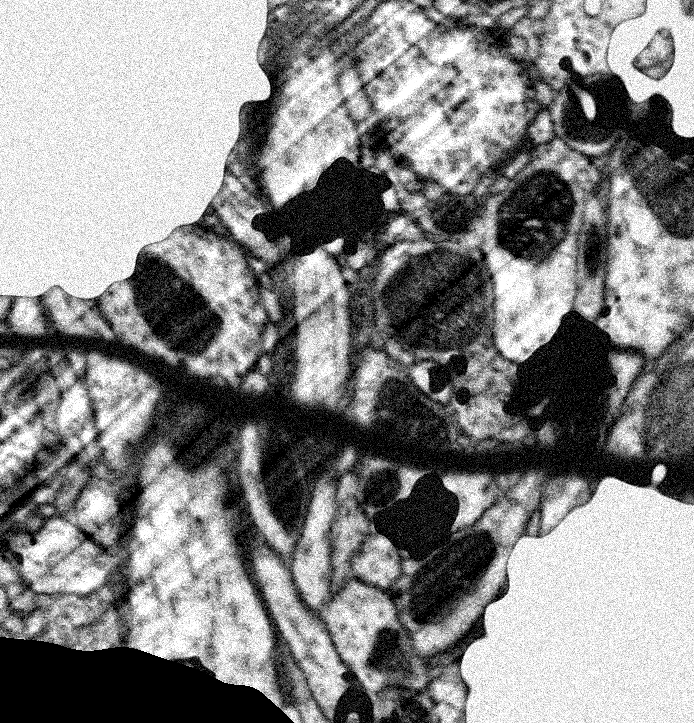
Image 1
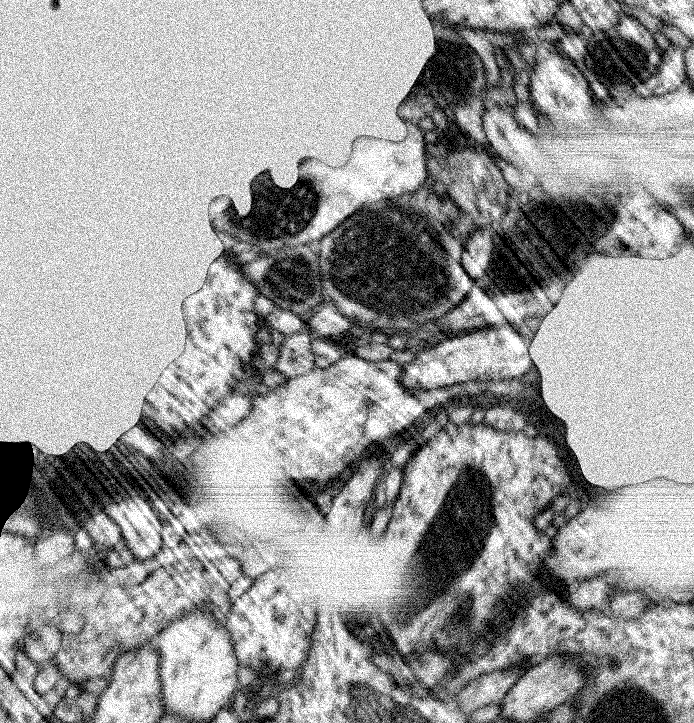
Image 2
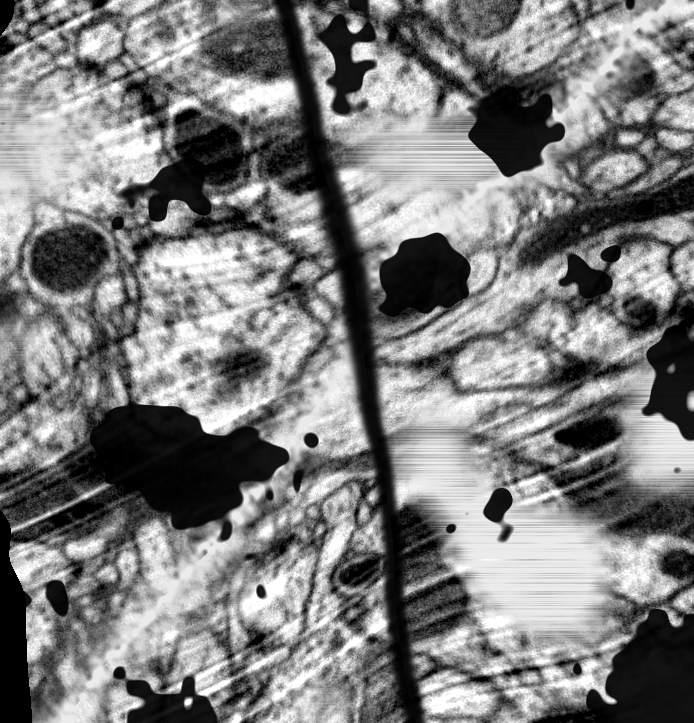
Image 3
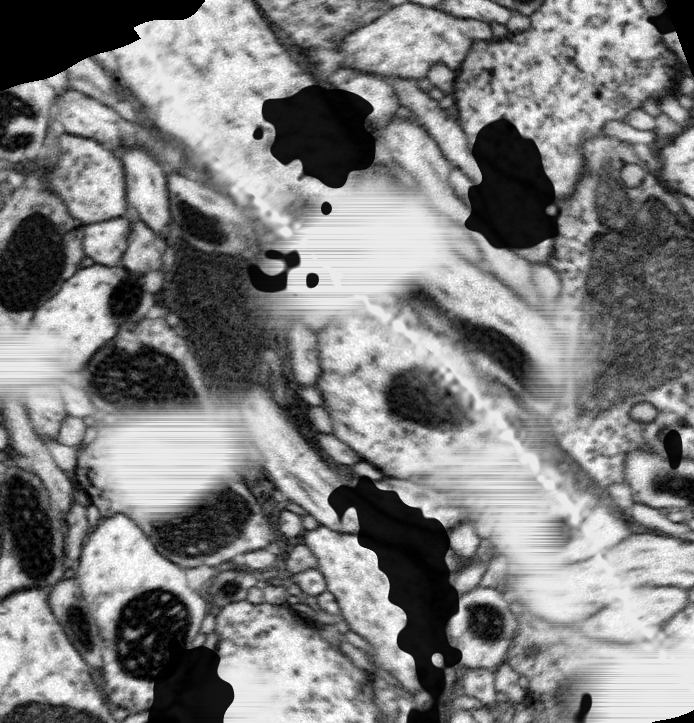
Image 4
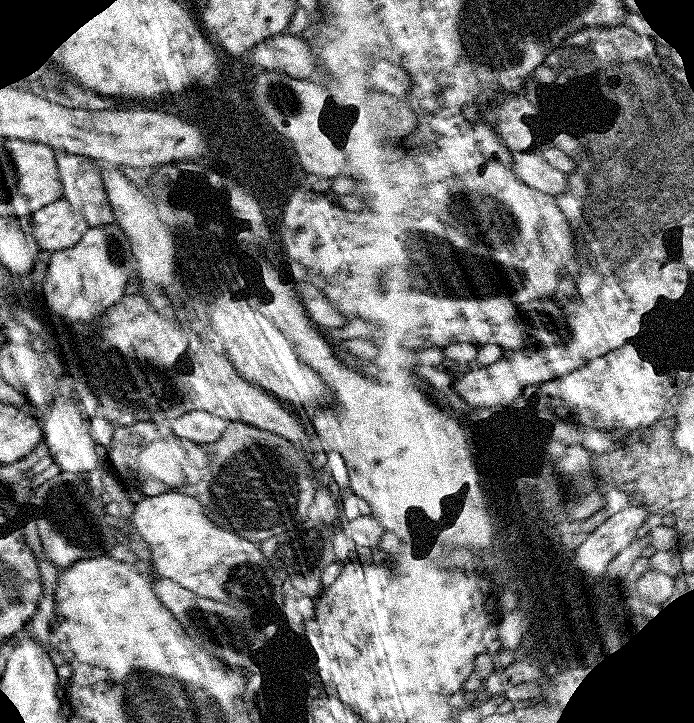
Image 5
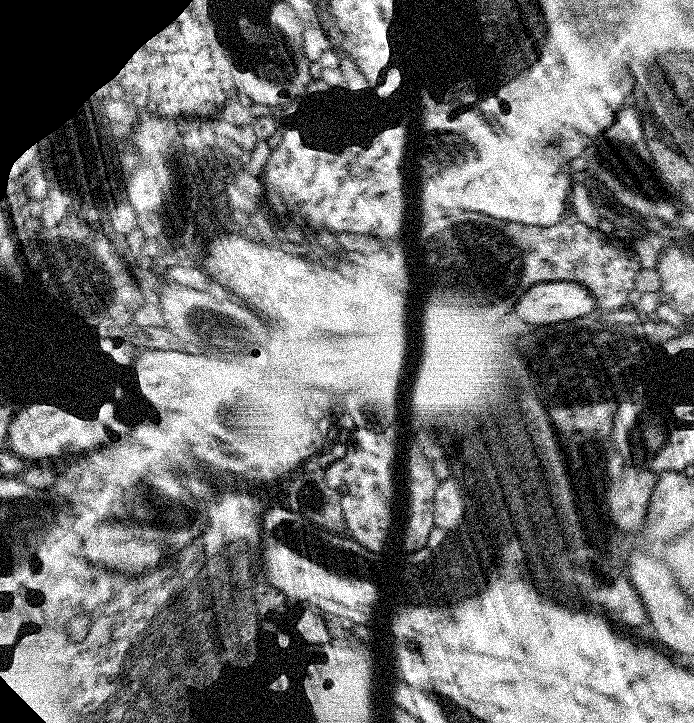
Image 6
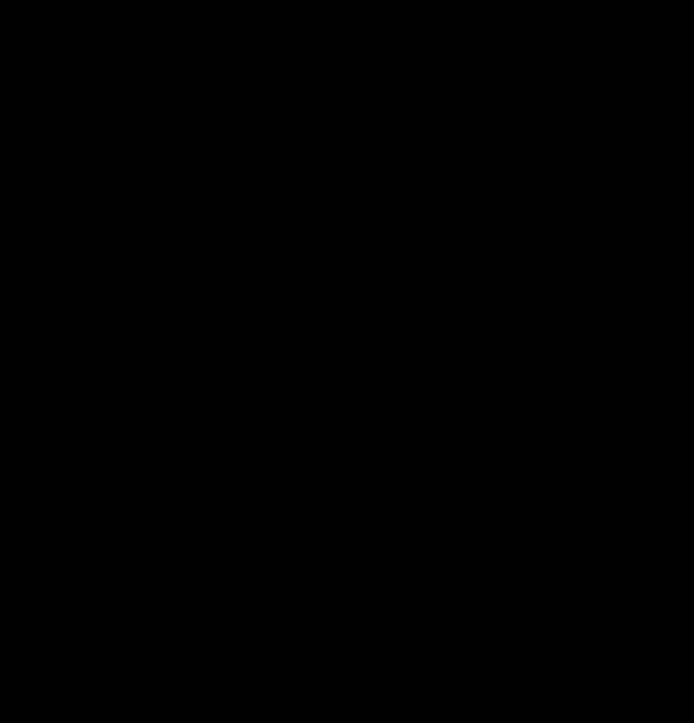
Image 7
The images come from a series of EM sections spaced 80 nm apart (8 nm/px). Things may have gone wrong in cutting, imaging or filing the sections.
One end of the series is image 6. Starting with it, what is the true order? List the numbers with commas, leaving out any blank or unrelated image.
6, 4, 1, 2, 5, 3

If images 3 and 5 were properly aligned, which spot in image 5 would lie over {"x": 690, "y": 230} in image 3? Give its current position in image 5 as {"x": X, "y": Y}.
{"x": 29, "y": 255}

